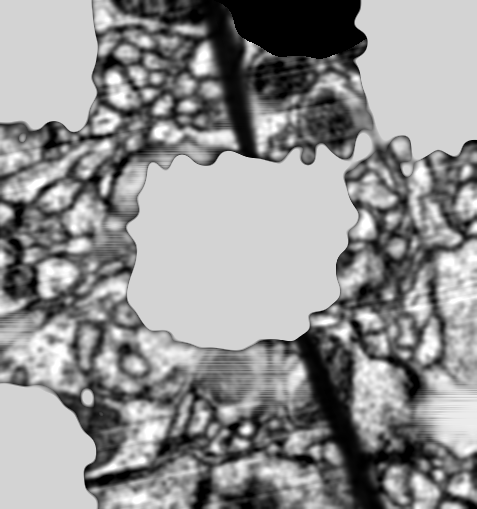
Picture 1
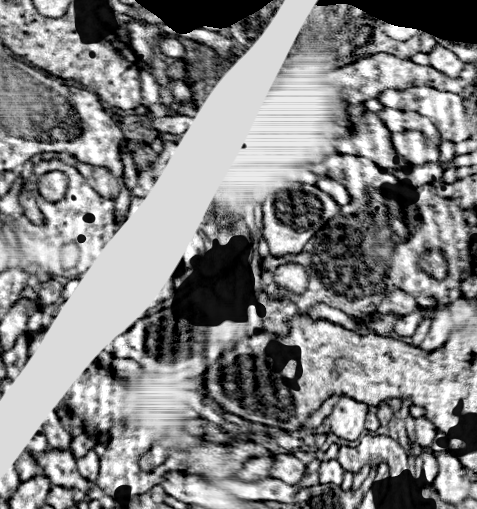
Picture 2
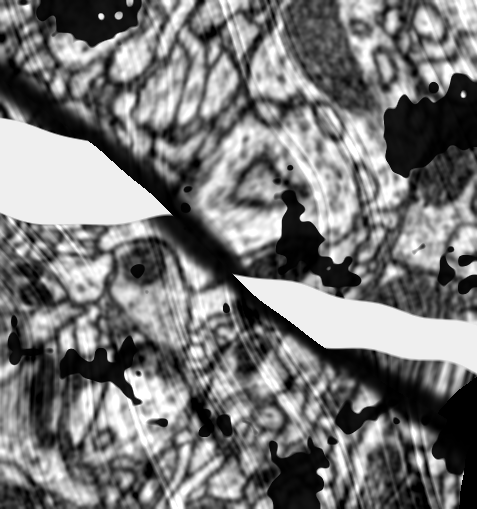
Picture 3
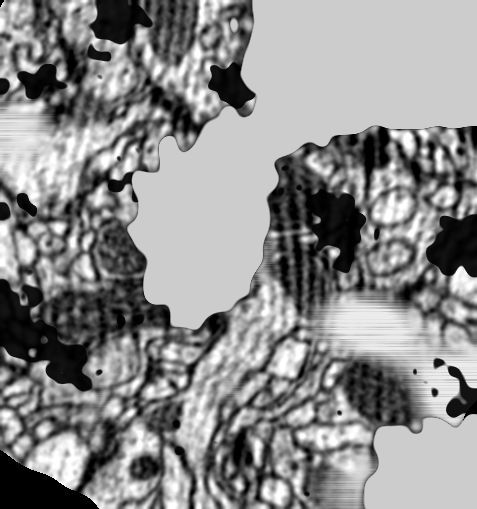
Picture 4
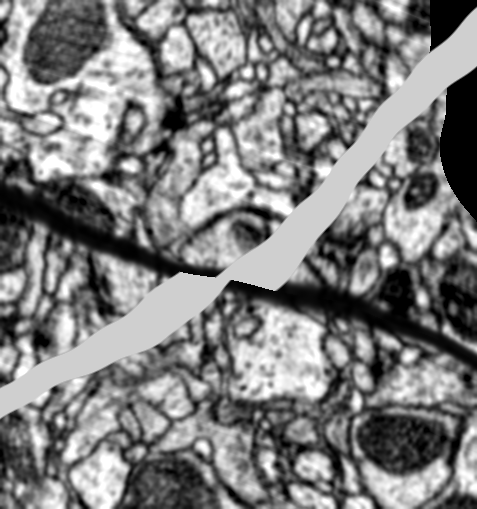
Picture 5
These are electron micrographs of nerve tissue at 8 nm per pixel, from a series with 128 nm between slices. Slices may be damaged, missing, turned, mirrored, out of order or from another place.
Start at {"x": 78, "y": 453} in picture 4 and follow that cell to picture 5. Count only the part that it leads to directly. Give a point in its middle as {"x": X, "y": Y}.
{"x": 102, "y": 477}

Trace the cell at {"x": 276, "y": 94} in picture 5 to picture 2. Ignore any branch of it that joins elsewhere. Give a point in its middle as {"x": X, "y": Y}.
{"x": 102, "y": 401}

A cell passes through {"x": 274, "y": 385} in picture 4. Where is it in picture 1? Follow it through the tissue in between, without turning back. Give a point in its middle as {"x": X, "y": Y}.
{"x": 391, "y": 220}

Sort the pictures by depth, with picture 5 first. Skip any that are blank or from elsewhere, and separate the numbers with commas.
5, 3, 1, 2, 4

